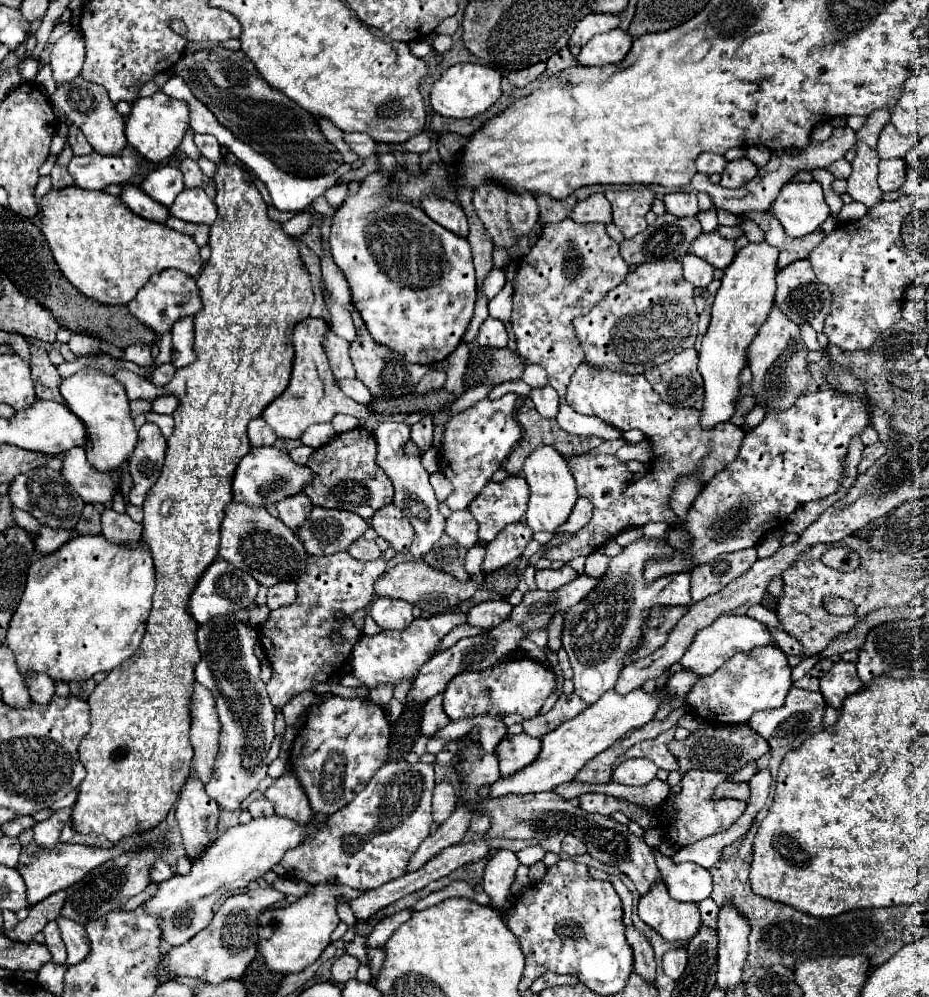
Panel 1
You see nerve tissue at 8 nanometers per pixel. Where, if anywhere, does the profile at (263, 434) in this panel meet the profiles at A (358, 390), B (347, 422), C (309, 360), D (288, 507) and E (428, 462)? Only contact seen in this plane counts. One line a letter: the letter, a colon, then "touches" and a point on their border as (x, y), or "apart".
A: apart
B: apart
C: touches (270, 427)
D: apart
E: apart

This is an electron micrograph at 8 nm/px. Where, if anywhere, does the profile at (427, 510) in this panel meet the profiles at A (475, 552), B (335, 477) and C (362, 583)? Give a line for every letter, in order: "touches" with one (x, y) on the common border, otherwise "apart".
A: apart
B: touches (382, 467)
C: apart

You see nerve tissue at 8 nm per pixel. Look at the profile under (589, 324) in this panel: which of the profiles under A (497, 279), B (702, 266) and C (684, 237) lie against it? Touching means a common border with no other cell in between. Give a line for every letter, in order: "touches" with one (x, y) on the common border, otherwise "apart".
A: apart
B: touches (684, 277)
C: touches (655, 261)

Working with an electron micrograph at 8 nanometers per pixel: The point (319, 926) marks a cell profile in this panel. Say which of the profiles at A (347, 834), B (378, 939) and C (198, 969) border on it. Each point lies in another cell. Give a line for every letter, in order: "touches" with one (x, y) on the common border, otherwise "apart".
A: touches (339, 884)
B: apart
C: touches (263, 911)

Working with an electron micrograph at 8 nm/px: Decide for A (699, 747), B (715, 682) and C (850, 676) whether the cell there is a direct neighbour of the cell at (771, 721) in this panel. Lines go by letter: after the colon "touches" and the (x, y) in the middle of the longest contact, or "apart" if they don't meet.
A: touches (758, 733)
B: touches (772, 708)
C: touches (823, 696)

